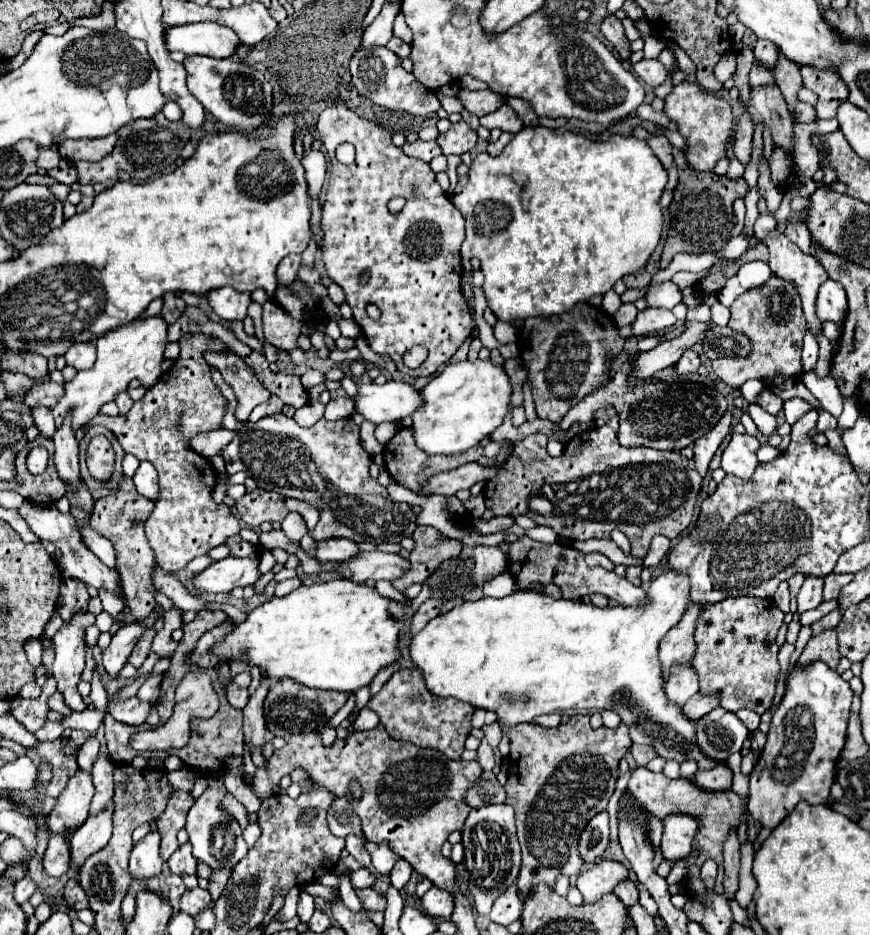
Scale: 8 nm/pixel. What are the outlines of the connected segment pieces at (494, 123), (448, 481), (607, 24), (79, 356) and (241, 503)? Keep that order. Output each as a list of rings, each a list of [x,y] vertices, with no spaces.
[[[504,104],[500,110],[496,110],[496,112],[492,112],[492,114],[482,116],[482,118],[480,118],[480,124],[486,126],[488,130],[500,128],[502,132],[510,132],[510,134],[520,132],[522,126],[524,126],[524,124],[522,124],[522,118],[518,118],[516,112],[514,112],[508,104]]]
[[[470,462],[470,464],[458,466],[450,472],[436,474],[434,478],[430,478],[430,482],[426,482],[426,486],[422,486],[422,492],[426,496],[440,494],[440,496],[448,498],[448,496],[454,496],[462,488],[470,488],[478,480],[486,482],[486,480],[494,478],[496,472],[498,472],[498,468],[484,468],[476,462]]]
[[[608,16],[602,22],[600,30],[608,38],[608,42],[616,48],[616,52],[620,54],[620,58],[622,60],[628,60],[630,58],[630,42],[626,40],[626,34],[624,34],[624,28],[622,28],[620,20],[616,16]]]
[[[78,342],[66,350],[64,358],[66,358],[68,366],[74,366],[76,370],[86,370],[96,360],[96,344],[94,342]]]
[[[256,488],[250,494],[244,494],[240,500],[236,500],[236,510],[244,524],[250,528],[258,528],[262,522],[282,522],[288,514],[284,506],[284,496],[274,494],[262,488]]]

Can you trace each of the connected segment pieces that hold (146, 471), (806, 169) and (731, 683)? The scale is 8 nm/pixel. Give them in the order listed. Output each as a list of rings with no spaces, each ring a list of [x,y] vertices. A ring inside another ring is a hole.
[[[140,462],[140,468],[134,476],[136,490],[148,498],[150,502],[156,502],[159,494],[158,472],[150,462]]]
[[[816,120],[812,123],[794,124],[795,149],[793,162],[798,176],[813,178],[819,169],[817,150],[811,142],[811,135],[834,132],[838,120]]]
[[[738,596],[738,598],[726,598],[714,606],[706,606],[698,620],[698,628],[696,628],[698,648],[692,660],[692,666],[696,668],[700,678],[700,694],[704,696],[720,694],[720,706],[730,712],[738,712],[740,708],[750,708],[756,714],[764,714],[772,706],[776,678],[780,672],[776,634],[782,624],[784,624],[784,614],[776,608],[772,598]]]

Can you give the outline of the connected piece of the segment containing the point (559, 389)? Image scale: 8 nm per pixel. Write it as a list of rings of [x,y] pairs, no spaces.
[[[578,302],[572,310],[554,318],[526,318],[518,330],[518,348],[532,382],[536,414],[550,422],[562,422],[566,412],[606,378],[606,350],[618,354],[624,348],[624,340],[604,310]]]

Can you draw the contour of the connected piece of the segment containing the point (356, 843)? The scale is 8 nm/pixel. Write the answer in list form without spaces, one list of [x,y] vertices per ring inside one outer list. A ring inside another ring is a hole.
[[[350,834],[350,836],[346,838],[346,850],[348,850],[362,866],[370,866],[370,854],[366,852],[364,842],[366,842],[364,838],[358,838],[358,836]]]

